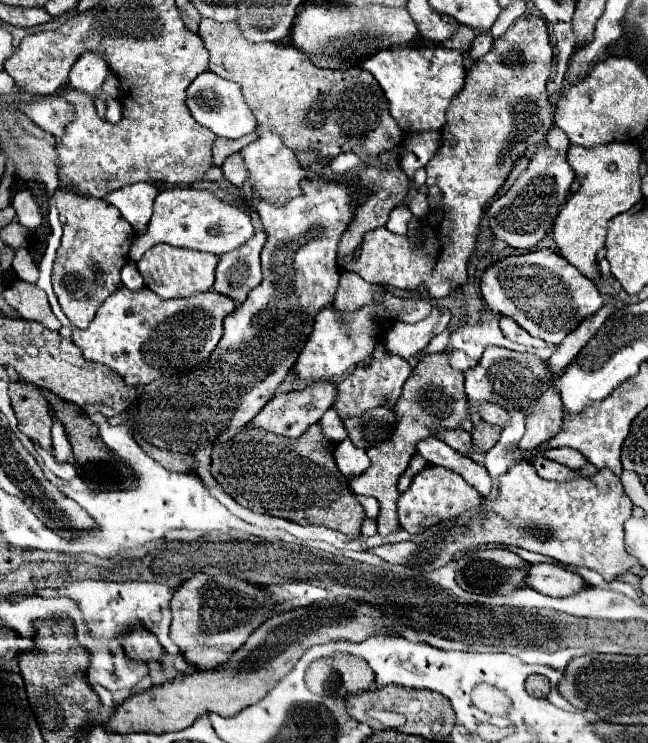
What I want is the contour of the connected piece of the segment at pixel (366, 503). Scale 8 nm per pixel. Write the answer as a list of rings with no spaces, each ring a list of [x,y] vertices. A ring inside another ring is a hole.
[[[355,494],[355,498],[363,504],[363,508],[365,508],[365,514],[369,516],[369,518],[377,518],[377,512],[379,512],[379,504],[377,504],[377,500],[375,498],[367,498],[367,496],[359,496],[359,494]]]

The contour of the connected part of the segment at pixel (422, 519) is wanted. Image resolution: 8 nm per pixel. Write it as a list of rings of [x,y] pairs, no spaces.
[[[427,466],[423,472],[419,472],[413,478],[409,490],[403,492],[399,498],[399,504],[397,504],[399,524],[411,534],[419,534],[429,526],[437,524],[439,520],[447,520],[447,518],[459,516],[465,510],[479,508],[481,502],[483,502],[481,494],[473,486],[469,486],[457,472],[441,466]]]

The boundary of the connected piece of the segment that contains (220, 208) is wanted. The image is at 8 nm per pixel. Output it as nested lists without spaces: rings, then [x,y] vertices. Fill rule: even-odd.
[[[171,188],[161,190],[153,204],[153,216],[149,220],[149,228],[133,241],[129,250],[129,259],[138,262],[145,252],[155,244],[171,244],[179,248],[191,248],[211,254],[227,254],[241,244],[253,238],[253,224],[245,210],[225,204],[213,192],[195,190],[195,188]]]

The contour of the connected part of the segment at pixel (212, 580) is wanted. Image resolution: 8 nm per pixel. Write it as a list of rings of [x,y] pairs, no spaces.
[[[199,572],[183,582],[175,592],[171,612],[171,640],[181,648],[187,662],[195,664],[199,670],[209,670],[229,660],[229,656],[245,644],[251,632],[263,624],[263,620],[273,614],[281,614],[283,608],[279,608],[279,602],[273,600],[259,584],[231,574],[209,576]]]

